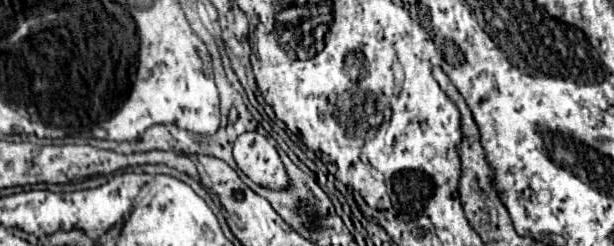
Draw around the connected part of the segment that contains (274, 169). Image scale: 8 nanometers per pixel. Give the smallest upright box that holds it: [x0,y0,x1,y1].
[233,132,289,188]

